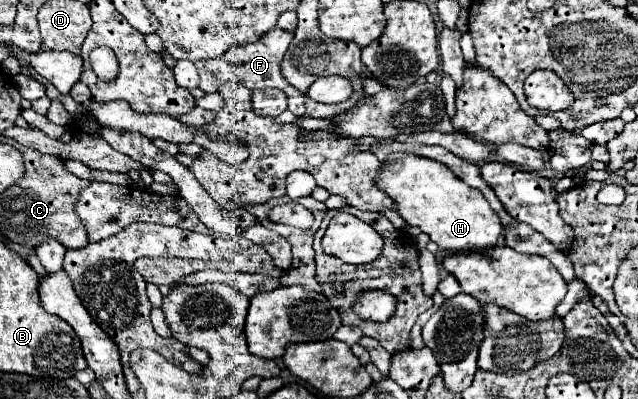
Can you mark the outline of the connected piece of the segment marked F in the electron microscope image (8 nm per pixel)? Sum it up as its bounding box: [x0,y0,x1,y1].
[196,27,306,115]

